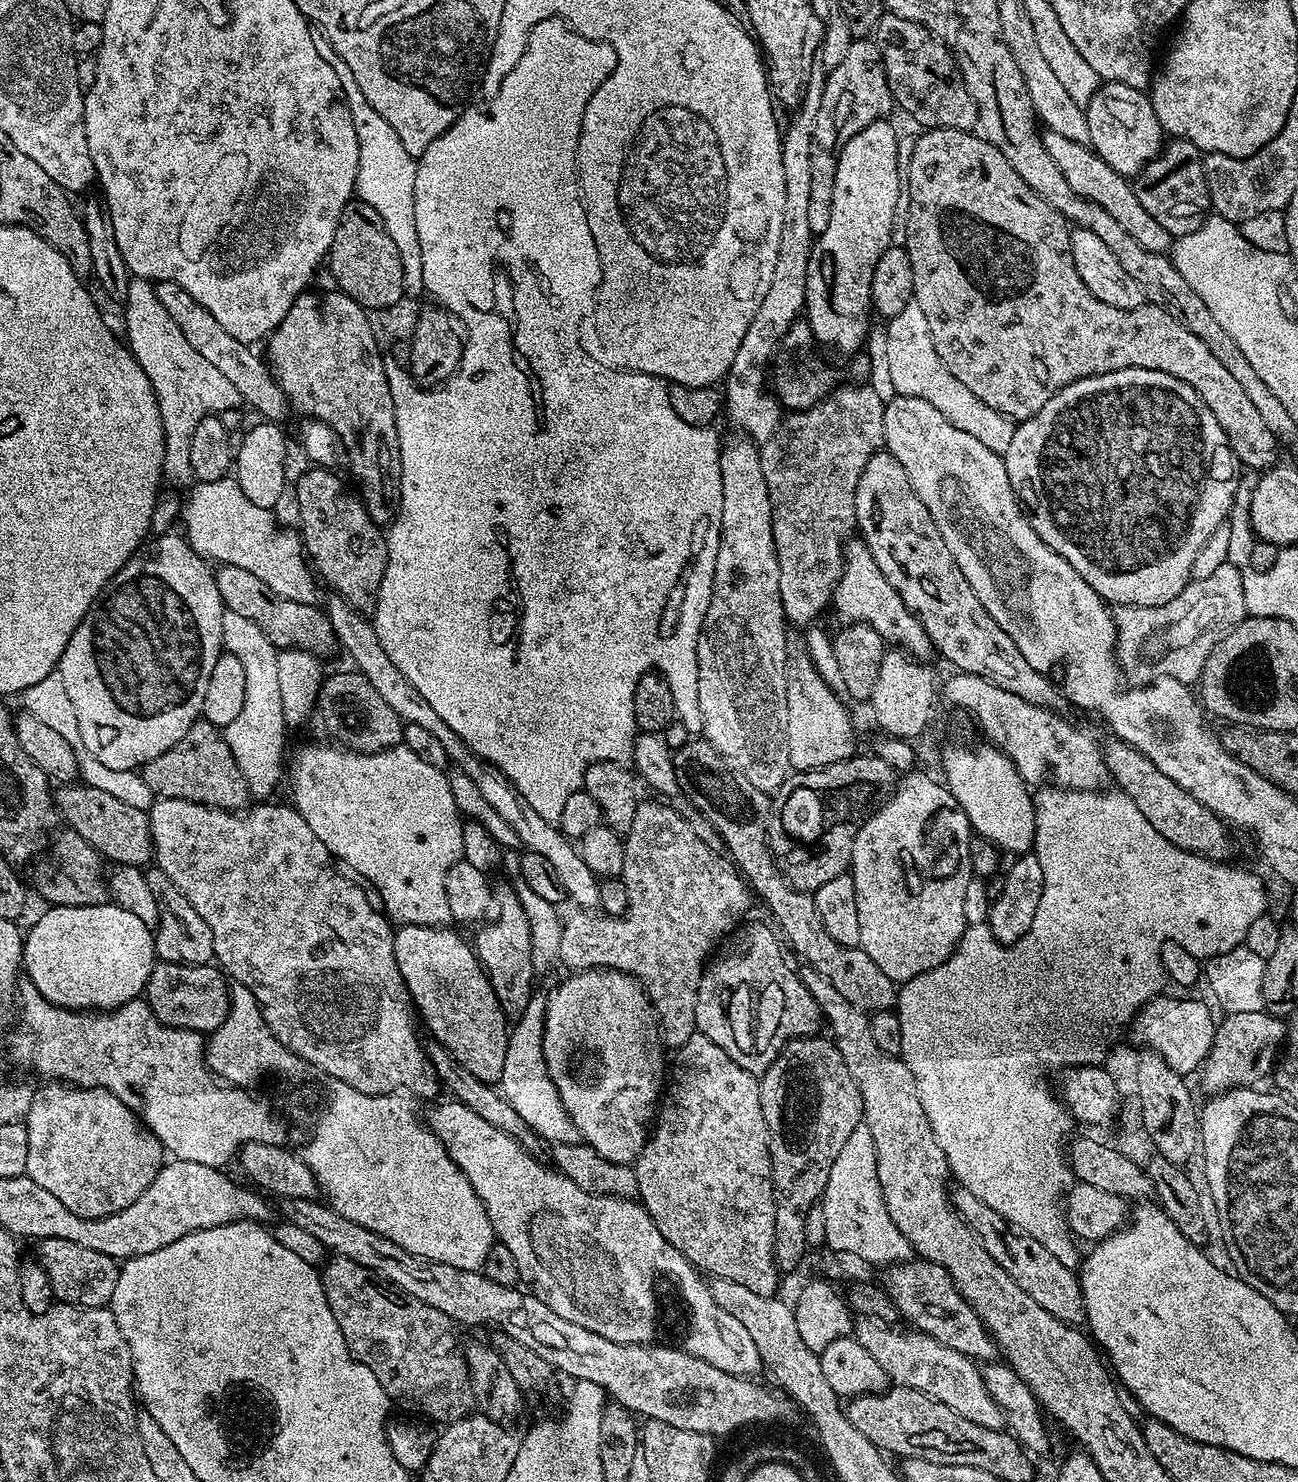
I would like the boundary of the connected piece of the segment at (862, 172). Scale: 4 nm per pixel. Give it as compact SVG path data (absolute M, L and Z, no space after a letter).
M879 118L854 134L844 148L837 162L837 173L834 174L834 194L830 206L830 223L826 230L815 237L810 266L806 274L806 317L816 340L828 348L856 348L865 343L869 334L870 321L868 312L872 307L872 279L874 266L878 258L893 243L892 227L894 226L895 207L902 185L902 151L901 137L888 118Z

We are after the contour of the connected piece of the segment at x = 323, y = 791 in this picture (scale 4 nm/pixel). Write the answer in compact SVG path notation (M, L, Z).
M340 746L332 747L336 748L308 748L297 758L296 769L292 772L292 792L296 795L296 801L294 801L296 811L302 814L302 818L306 818L310 830L314 830L314 834L318 834L318 838L324 843L326 850L333 858L340 862L345 860L357 872L357 874L355 873L357 877L365 876L376 887L383 911L397 925L424 924L428 928L442 928L451 925L453 919L450 914L450 902L446 898L444 887L446 886L448 867L463 857L463 826L465 821L462 817L460 818L460 812L456 809L456 796L452 793L447 778L444 777L445 773L439 768L429 766L427 762L422 762L422 758L418 758L418 754L414 754L403 746L390 748L387 752L367 754L345 750Z

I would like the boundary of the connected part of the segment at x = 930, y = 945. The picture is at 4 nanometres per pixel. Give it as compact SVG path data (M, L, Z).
M912 770L901 775L899 777L900 785L898 785L898 780L891 795L865 820L854 842L850 869L850 874L854 878L854 886L858 890L858 926L862 926L860 948L866 954L870 954L870 958L874 958L878 970L882 970L882 974L886 974L894 982L913 980L915 976L920 976L932 968L937 968L939 964L945 964L951 958L953 950L956 949L956 943L962 938L966 927L963 916L963 902L965 901L966 886L974 878L970 866L970 842L974 835L972 825L968 823L966 814L960 809L958 802L952 797L952 793L939 779L936 779L937 781L928 780L926 773L916 771Z

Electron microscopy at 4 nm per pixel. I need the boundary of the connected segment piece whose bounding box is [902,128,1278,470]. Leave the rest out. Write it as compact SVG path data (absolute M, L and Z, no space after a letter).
M929 128L921 133L915 137L916 146L906 160L906 185L909 188L910 208L908 229L902 244L907 248L908 257L912 263L912 273L914 274L912 294L914 303L922 306L922 314L926 314L926 326L930 326L930 338L934 342L934 350L938 350L938 356L942 358L944 365L979 400L986 402L986 406L998 410L1009 420L1019 422L1029 420L1034 414L1038 414L1038 410L1042 410L1042 406L1046 406L1046 402L1050 402L1050 398L1054 398L1054 394L1058 394L1066 386L1070 386L1082 378L1101 376L1107 372L1117 372L1127 368L1158 370L1162 374L1170 374L1182 382L1186 382L1186 386L1190 386L1190 390L1194 390L1194 394L1198 394L1202 398L1202 402L1208 407L1210 414L1214 414L1214 418L1218 418L1218 426L1222 426L1228 439L1228 445L1232 447L1232 453L1236 455L1237 461L1243 467L1245 464L1248 468L1267 470L1277 463L1278 445L1274 434L1270 434L1266 421L1258 414L1258 409L1250 403L1250 398L1242 390L1241 384L1223 368L1222 362L1218 362L1218 358L1214 358L1214 354L1210 354L1210 350L1202 342L1202 338L1190 334L1190 330L1186 330L1186 326L1182 326L1178 322L1178 318L1170 318L1170 314L1166 314L1166 310L1162 310L1157 304L1145 302L1139 304L1137 308L1106 306L1106 302L1102 302L1102 298L1094 298L1094 294L1090 294L1090 290L1086 290L1086 282L1082 282L1082 278L1078 276L1078 266L1074 264L1074 254L1070 250L1072 228L1069 221L1065 220L1061 212L1054 210L1054 206L1050 206L1050 202L1046 202L1038 193L1030 190L1030 186L1026 186L1026 182L1022 182L1022 178L1018 178L1014 166L1010 166L1010 162L1006 162L1006 158L1002 158L1002 154L991 142L975 131L963 132L957 128Z

